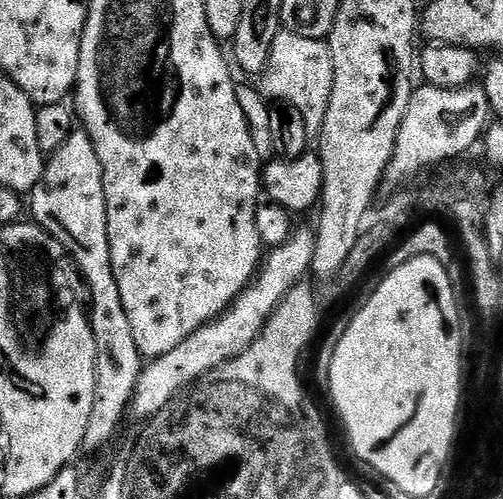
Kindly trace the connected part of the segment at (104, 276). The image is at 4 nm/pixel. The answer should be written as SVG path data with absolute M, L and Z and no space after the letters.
M77 130L69 134L65 146L46 157L41 178L29 193L29 216L61 242L64 253L79 267L91 291L89 319L93 342L97 342L97 378L93 414L89 414L83 448L95 452L114 438L123 415L128 415L145 357L137 350L137 342L133 342L133 326L129 326L125 306L121 306L121 290L117 290L117 278L113 278L101 158L97 158L87 132Z

